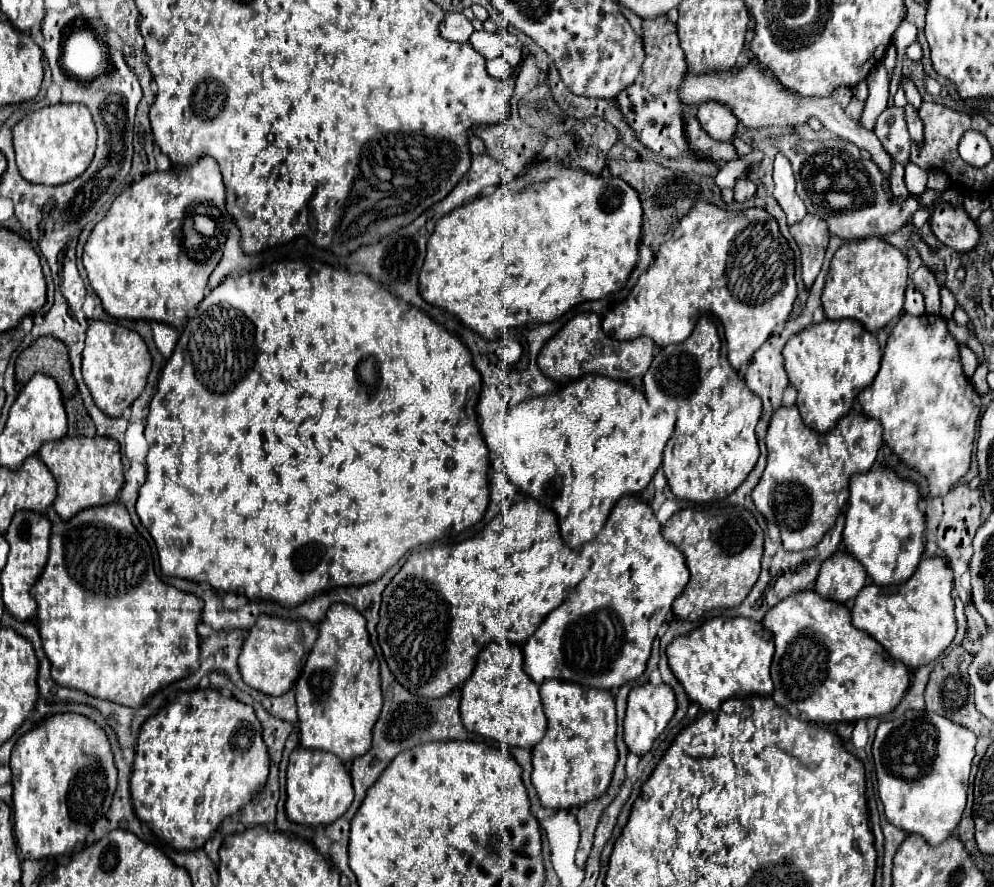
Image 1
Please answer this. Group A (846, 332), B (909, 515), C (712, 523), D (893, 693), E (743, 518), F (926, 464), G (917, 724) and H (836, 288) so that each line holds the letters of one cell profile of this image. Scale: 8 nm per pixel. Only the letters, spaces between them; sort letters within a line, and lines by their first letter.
A
B
C E
D
F
G
H

